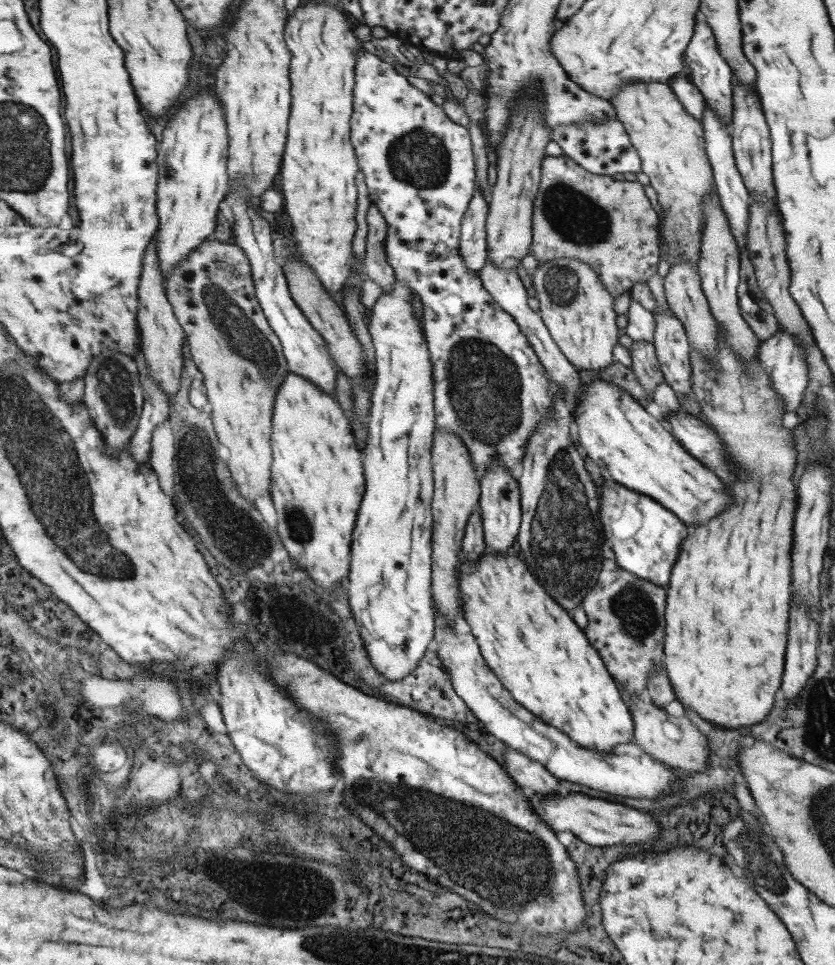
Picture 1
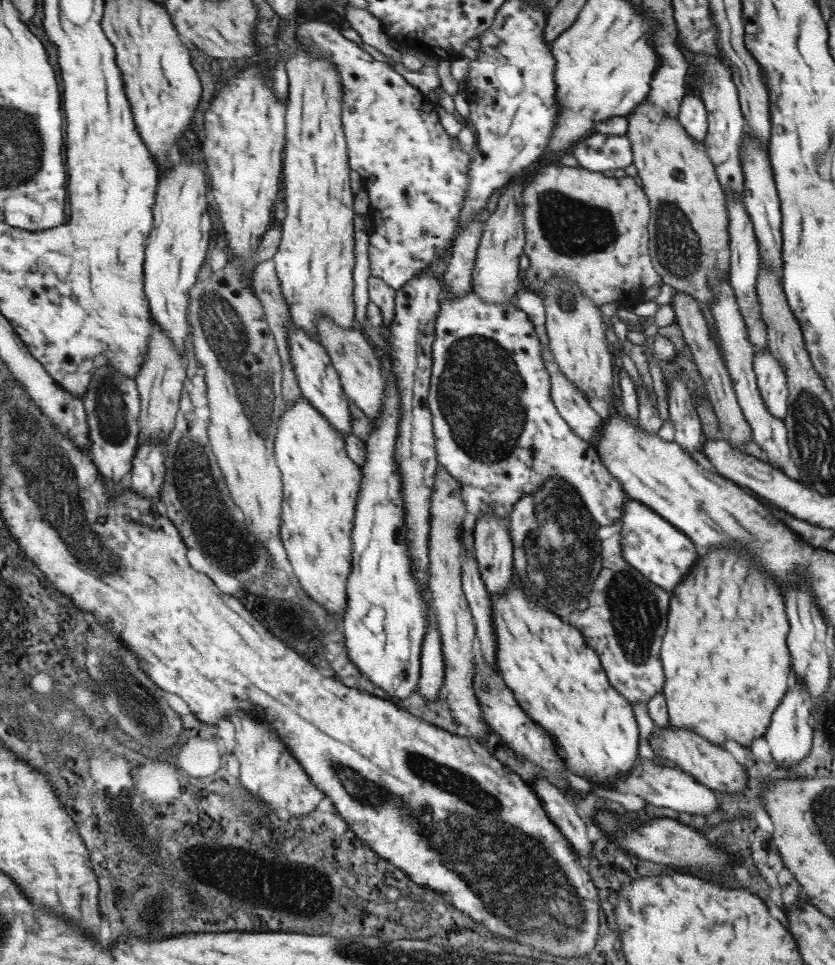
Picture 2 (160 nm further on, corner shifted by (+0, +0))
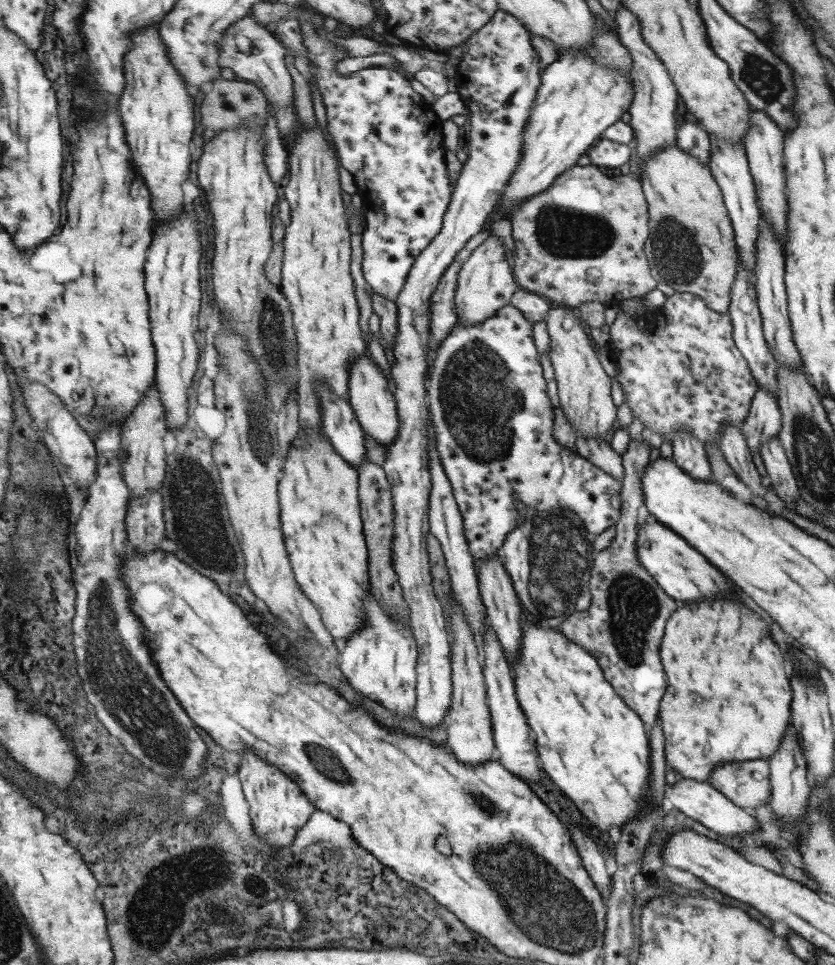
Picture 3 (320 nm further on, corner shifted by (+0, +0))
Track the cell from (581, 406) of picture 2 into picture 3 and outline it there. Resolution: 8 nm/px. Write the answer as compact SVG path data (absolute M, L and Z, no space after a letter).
M577 434L576 447L583 458L587 458L613 478L622 479L624 473L622 458L611 448L610 440L593 439L593 437L583 437Z

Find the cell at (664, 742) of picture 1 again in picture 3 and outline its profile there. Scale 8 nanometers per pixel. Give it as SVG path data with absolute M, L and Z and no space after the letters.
M763 759L722 762L711 771L707 784L738 808L753 811L770 797L769 763Z

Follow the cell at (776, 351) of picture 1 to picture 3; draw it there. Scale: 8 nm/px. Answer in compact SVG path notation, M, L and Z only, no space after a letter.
M758 386L751 399L747 417L739 425L751 455L757 454L763 443L778 435L780 418L775 396L762 386Z

